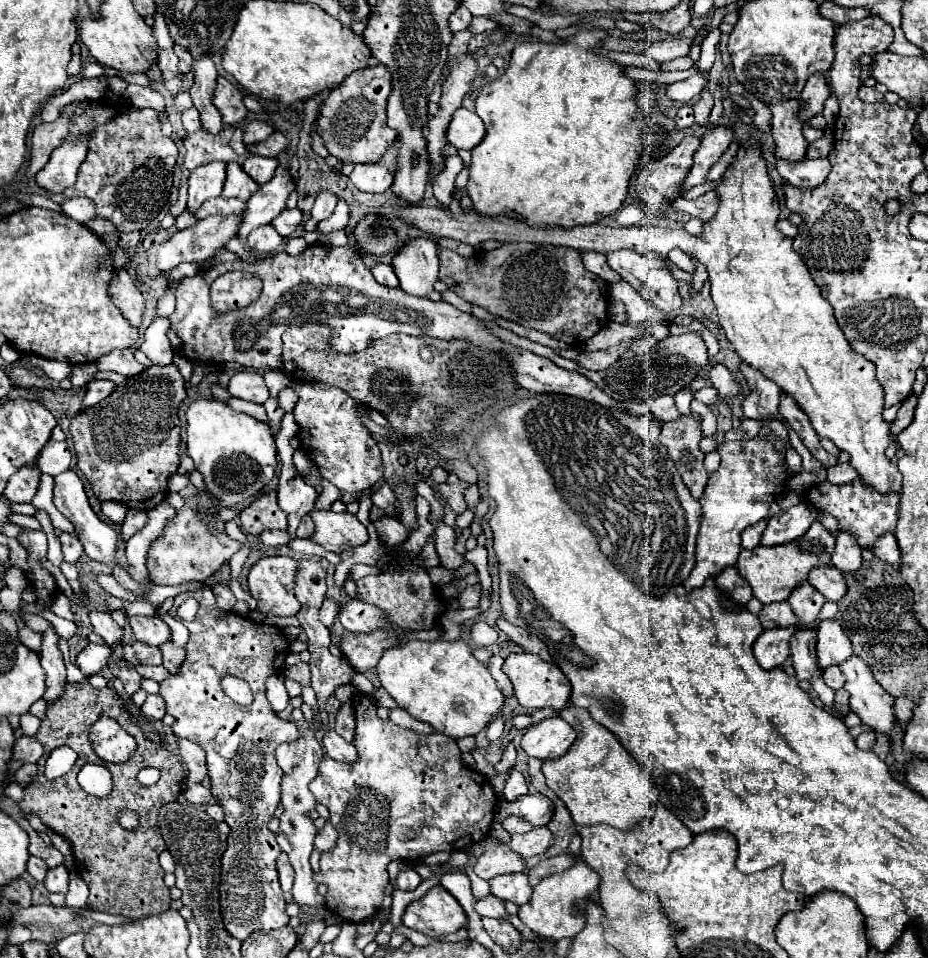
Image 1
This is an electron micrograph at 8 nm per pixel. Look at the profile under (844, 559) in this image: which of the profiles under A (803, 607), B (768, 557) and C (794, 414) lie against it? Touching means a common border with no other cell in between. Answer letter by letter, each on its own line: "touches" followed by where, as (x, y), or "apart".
A: apart
B: touches (832, 552)
C: apart

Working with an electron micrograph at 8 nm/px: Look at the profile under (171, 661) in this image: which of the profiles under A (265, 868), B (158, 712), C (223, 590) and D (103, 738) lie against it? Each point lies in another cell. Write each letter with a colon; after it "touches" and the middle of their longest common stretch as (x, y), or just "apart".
A: touches (182, 664)
B: apart
C: apart
D: apart

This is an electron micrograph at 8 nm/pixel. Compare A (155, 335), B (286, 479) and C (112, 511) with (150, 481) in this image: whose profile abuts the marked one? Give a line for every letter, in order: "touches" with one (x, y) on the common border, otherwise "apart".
A: touches (162, 365)
B: apart
C: touches (117, 501)

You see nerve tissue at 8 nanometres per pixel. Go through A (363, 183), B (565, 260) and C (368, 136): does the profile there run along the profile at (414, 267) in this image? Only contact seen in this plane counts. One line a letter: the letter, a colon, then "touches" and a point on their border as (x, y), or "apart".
A: apart
B: touches (439, 263)
C: apart

